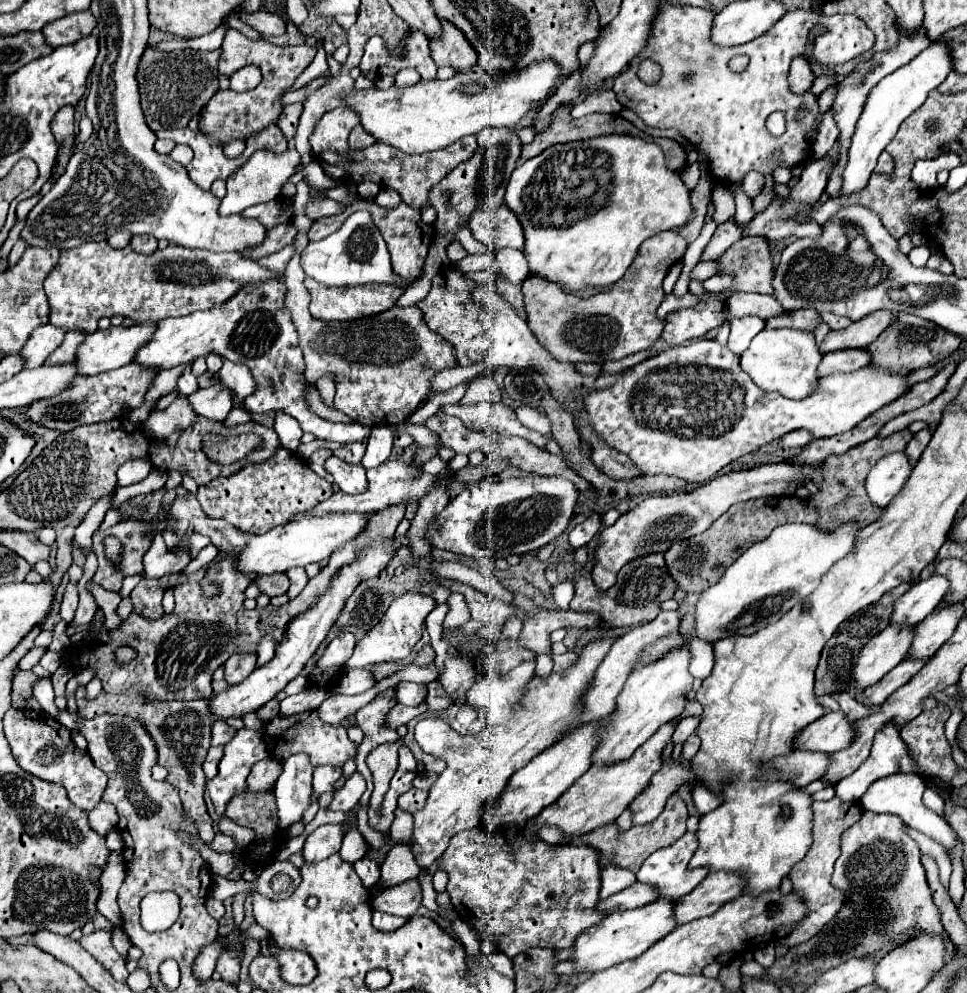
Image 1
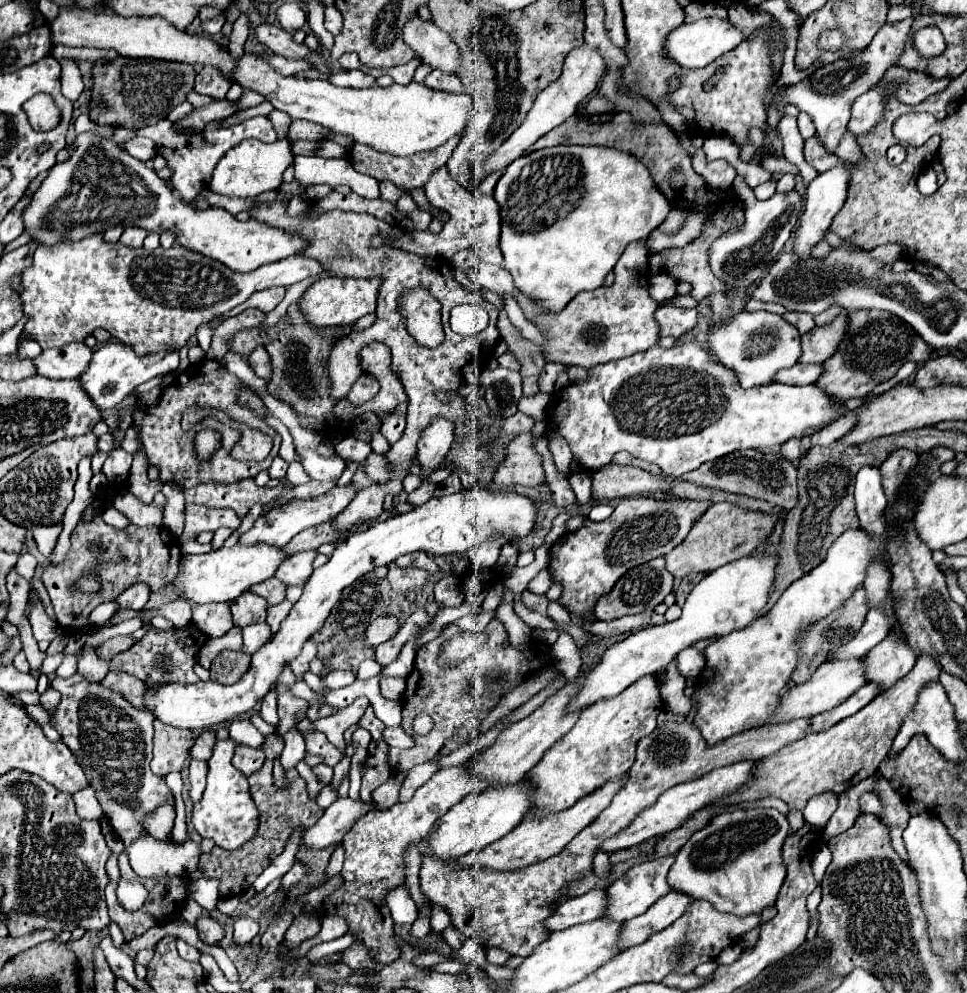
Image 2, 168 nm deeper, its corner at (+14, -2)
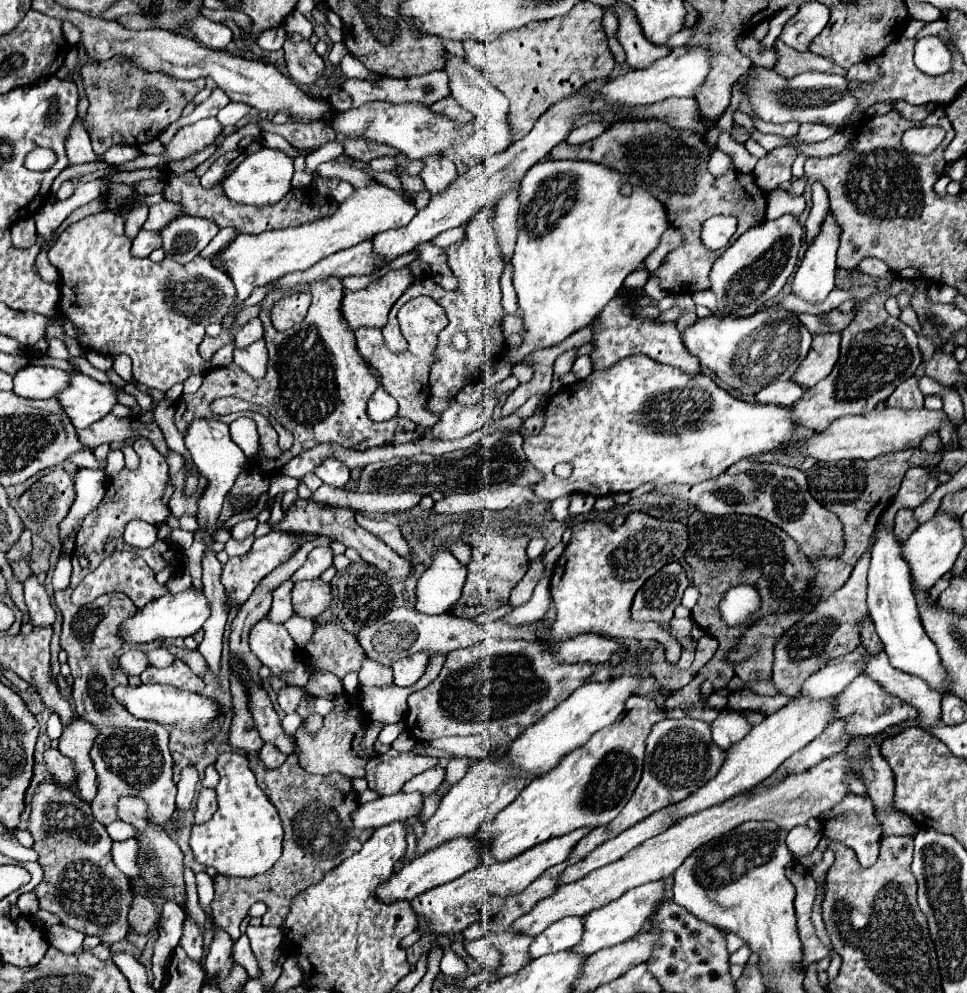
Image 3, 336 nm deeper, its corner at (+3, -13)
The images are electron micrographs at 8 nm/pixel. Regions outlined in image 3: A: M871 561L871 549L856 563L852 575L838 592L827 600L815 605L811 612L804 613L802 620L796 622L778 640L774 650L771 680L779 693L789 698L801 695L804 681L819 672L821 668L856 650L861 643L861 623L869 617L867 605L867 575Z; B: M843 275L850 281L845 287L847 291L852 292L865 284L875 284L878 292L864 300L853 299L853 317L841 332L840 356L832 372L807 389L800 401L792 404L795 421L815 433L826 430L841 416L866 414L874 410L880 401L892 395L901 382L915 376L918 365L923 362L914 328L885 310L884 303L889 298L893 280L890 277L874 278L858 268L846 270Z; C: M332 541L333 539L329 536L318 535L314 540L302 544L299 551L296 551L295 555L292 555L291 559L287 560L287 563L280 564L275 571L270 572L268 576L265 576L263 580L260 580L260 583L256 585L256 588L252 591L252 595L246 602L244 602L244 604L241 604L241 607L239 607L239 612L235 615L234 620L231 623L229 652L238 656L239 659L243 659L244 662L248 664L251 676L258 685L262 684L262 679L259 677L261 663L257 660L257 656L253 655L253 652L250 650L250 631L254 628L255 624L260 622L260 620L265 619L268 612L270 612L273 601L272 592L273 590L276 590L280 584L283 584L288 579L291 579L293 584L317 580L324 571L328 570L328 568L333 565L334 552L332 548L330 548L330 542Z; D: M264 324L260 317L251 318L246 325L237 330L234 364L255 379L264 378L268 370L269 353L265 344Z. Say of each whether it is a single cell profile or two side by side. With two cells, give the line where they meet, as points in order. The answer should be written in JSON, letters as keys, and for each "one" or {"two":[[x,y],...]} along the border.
{"A":"one","B":"one","C":{"two":[[329,547],[316,547],[291,575],[291,578]]},"D":{"two":[[264,339],[257,339],[243,349],[235,349]]}}

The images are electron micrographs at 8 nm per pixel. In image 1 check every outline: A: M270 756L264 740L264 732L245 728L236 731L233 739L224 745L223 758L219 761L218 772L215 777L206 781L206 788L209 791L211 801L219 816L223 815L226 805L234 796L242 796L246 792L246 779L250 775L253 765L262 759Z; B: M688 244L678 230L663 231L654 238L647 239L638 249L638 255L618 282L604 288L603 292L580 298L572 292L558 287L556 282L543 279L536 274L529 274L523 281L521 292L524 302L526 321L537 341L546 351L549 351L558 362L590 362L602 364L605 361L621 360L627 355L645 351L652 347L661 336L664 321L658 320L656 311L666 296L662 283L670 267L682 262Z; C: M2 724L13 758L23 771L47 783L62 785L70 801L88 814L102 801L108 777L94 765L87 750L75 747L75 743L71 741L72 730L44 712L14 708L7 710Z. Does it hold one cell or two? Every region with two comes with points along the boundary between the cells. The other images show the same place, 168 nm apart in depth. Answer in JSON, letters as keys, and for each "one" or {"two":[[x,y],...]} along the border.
{"A":"one","B":"one","C":"one"}

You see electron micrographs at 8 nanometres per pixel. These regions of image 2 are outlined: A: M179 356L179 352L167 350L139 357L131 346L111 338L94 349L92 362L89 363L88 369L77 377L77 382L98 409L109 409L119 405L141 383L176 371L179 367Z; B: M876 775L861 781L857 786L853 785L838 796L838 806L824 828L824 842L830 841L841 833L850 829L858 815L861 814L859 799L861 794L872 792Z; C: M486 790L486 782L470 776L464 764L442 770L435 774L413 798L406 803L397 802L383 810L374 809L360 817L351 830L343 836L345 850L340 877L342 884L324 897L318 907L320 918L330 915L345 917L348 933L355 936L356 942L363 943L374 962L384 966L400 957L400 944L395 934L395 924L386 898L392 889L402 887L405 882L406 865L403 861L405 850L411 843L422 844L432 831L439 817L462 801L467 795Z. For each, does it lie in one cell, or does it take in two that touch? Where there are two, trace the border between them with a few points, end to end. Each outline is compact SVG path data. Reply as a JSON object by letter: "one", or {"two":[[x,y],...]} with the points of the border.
{"A":"one","B":"one","C":"one"}

